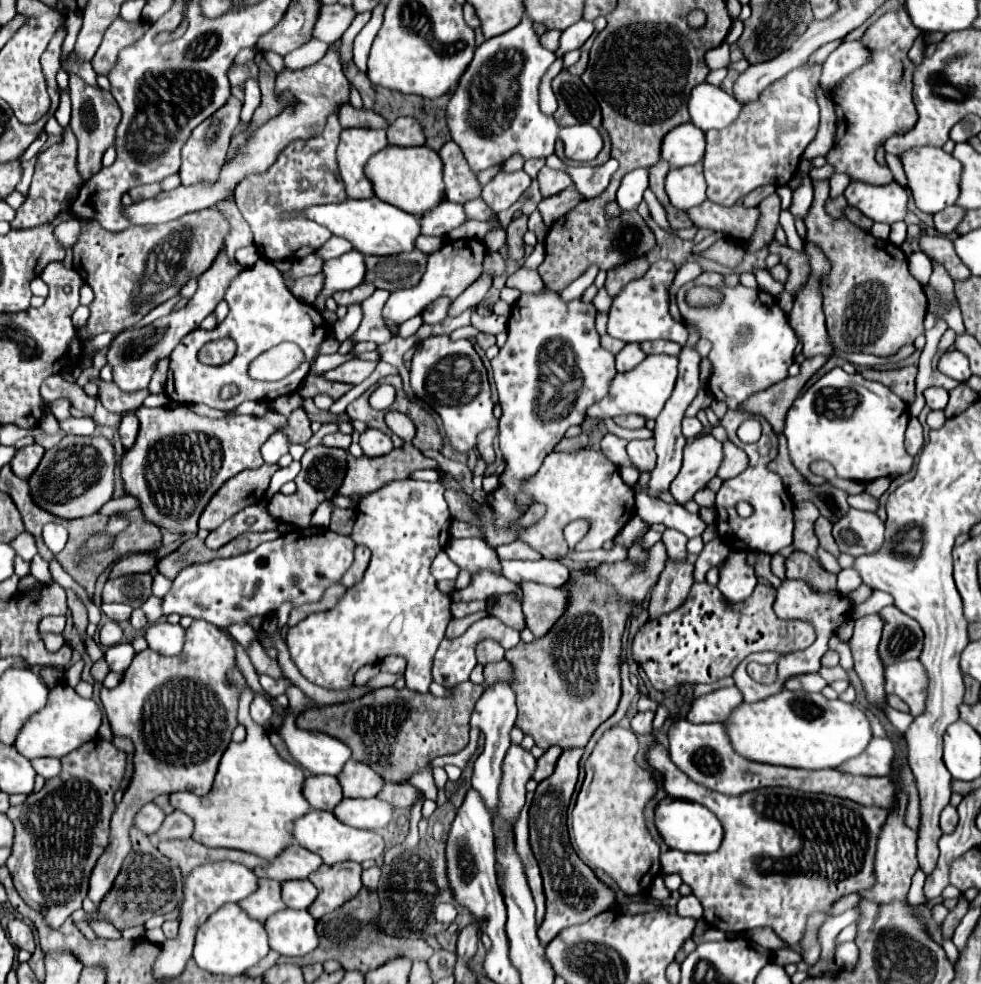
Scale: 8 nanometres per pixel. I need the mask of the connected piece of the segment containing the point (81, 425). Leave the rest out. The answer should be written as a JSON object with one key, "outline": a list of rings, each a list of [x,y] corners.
{"outline":[[[81,417],[81,419],[63,419],[59,421],[59,427],[69,435],[93,435],[95,433],[95,421],[93,417]]]}

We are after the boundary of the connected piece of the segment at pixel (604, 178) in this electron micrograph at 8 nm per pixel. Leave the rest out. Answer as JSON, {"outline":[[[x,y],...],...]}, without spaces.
{"outline":[[[550,155],[546,159],[546,165],[552,169],[565,171],[575,187],[579,189],[579,193],[583,193],[587,199],[595,199],[599,197],[607,185],[611,175],[617,171],[619,163],[615,159],[609,159],[605,165],[601,167],[589,167],[589,165],[579,165],[579,167],[571,167],[565,165],[563,161],[559,161],[556,155]]]}

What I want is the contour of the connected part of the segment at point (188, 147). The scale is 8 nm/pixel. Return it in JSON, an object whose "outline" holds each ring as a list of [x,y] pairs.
{"outline":[[[231,97],[227,101],[225,107],[217,109],[213,113],[213,117],[207,117],[189,137],[189,141],[185,143],[183,147],[183,165],[181,165],[181,171],[179,171],[179,177],[181,177],[181,185],[197,185],[197,183],[203,183],[203,181],[217,181],[217,175],[221,171],[221,163],[225,161],[225,153],[227,153],[227,147],[229,147],[229,141],[231,141],[231,135],[239,123],[239,113],[241,113],[241,101],[237,97]]]}

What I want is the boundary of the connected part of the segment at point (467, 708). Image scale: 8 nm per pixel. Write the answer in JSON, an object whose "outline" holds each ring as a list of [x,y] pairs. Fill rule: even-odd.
{"outline":[[[471,681],[453,687],[449,697],[433,697],[431,693],[417,693],[407,687],[383,687],[355,701],[309,709],[299,715],[297,725],[309,731],[323,731],[343,741],[353,751],[353,759],[375,769],[385,783],[403,783],[409,781],[413,773],[421,771],[431,759],[459,753],[469,745],[469,719],[475,701],[483,691],[483,685]]]}

